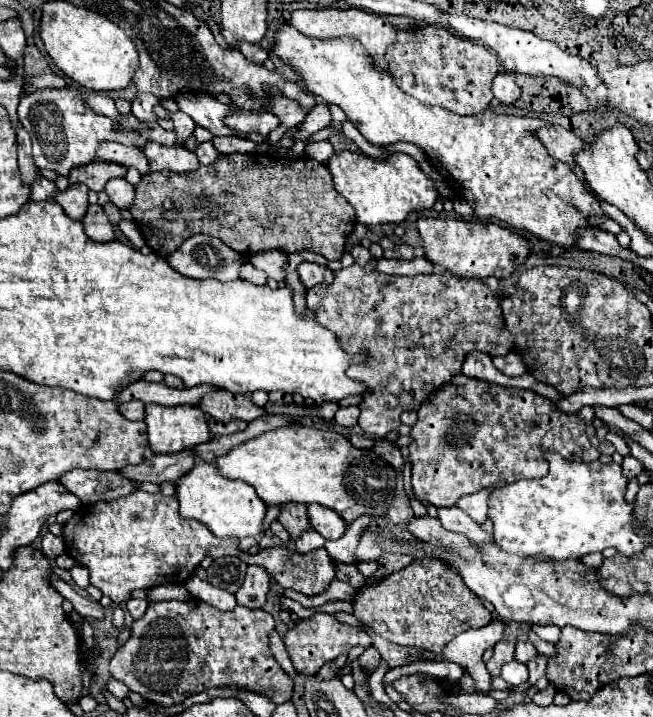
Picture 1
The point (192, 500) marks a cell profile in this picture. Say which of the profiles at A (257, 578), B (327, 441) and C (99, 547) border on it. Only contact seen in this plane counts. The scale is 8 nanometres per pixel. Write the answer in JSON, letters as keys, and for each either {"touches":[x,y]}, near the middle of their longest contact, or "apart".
{"A":"apart","B":{"touches":[242,481]},"C":{"touches":[201,522]}}

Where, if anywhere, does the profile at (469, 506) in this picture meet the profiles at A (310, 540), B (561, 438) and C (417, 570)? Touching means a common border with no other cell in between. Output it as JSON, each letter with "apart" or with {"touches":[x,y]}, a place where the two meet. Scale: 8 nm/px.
{"A":"apart","B":{"touches":[471,494]},"C":"apart"}

